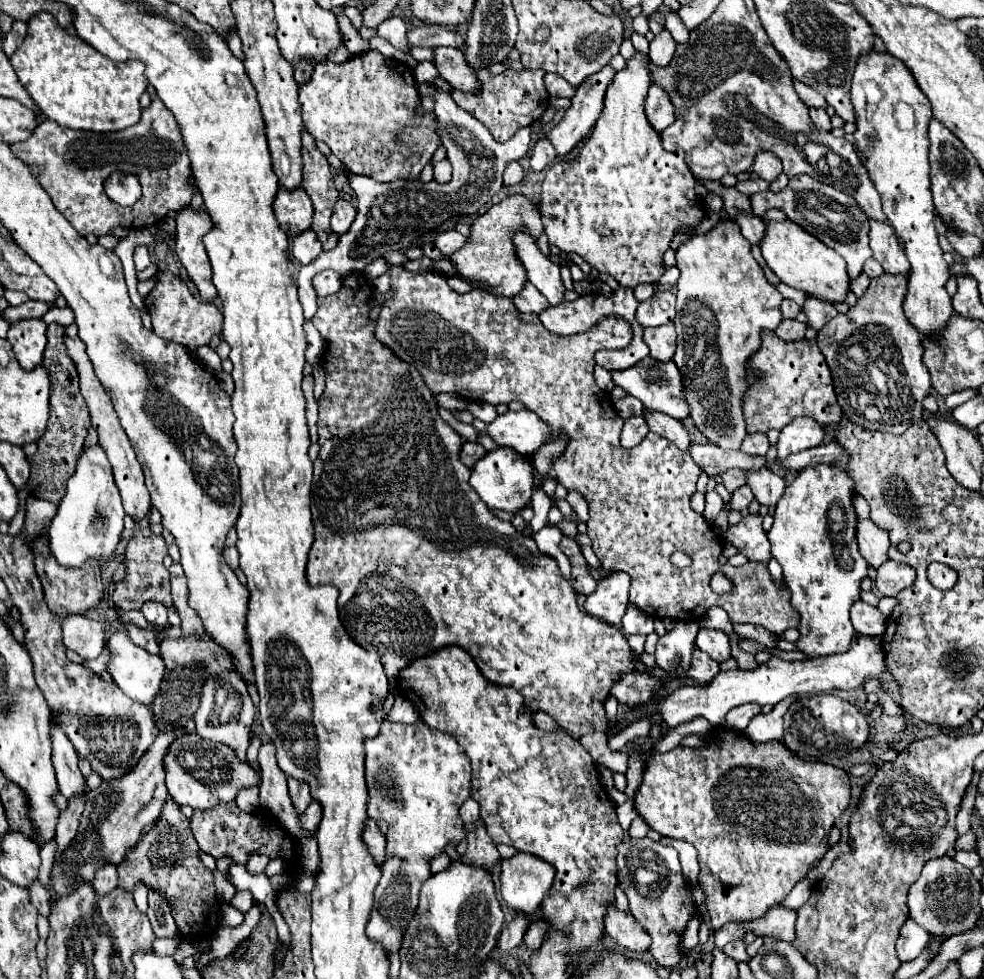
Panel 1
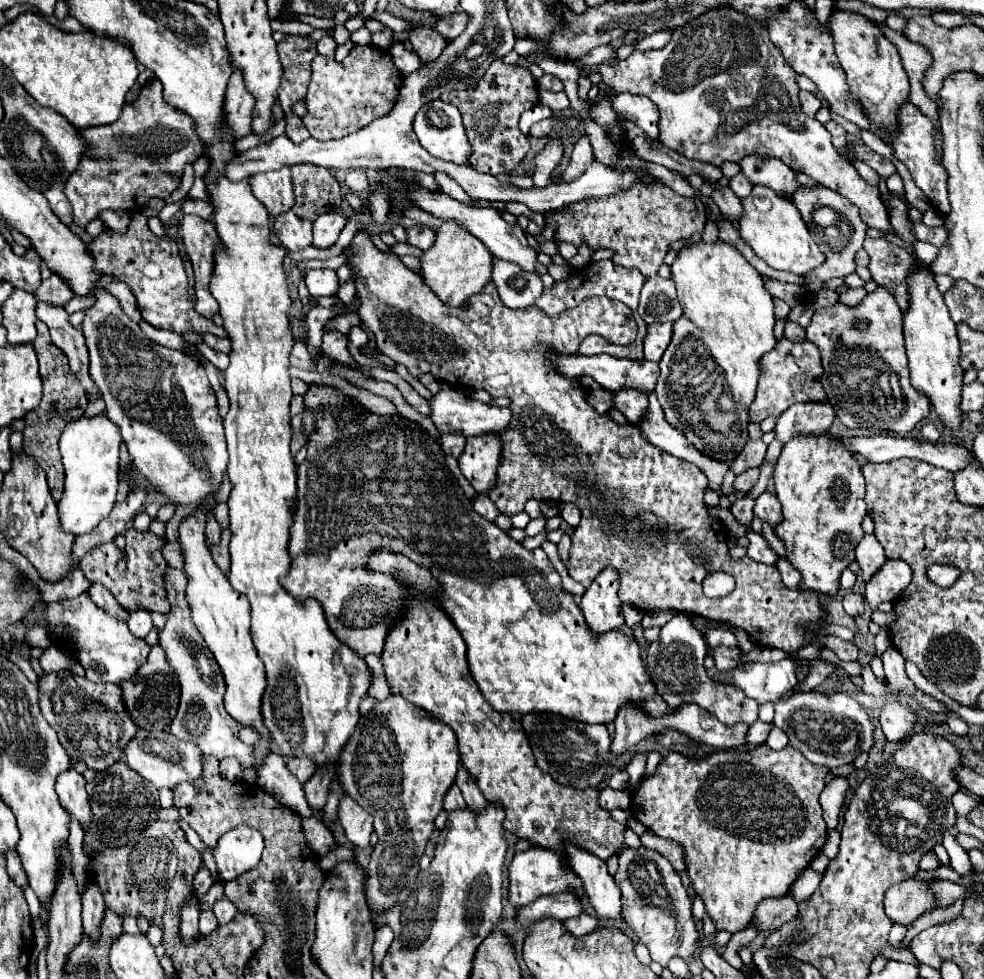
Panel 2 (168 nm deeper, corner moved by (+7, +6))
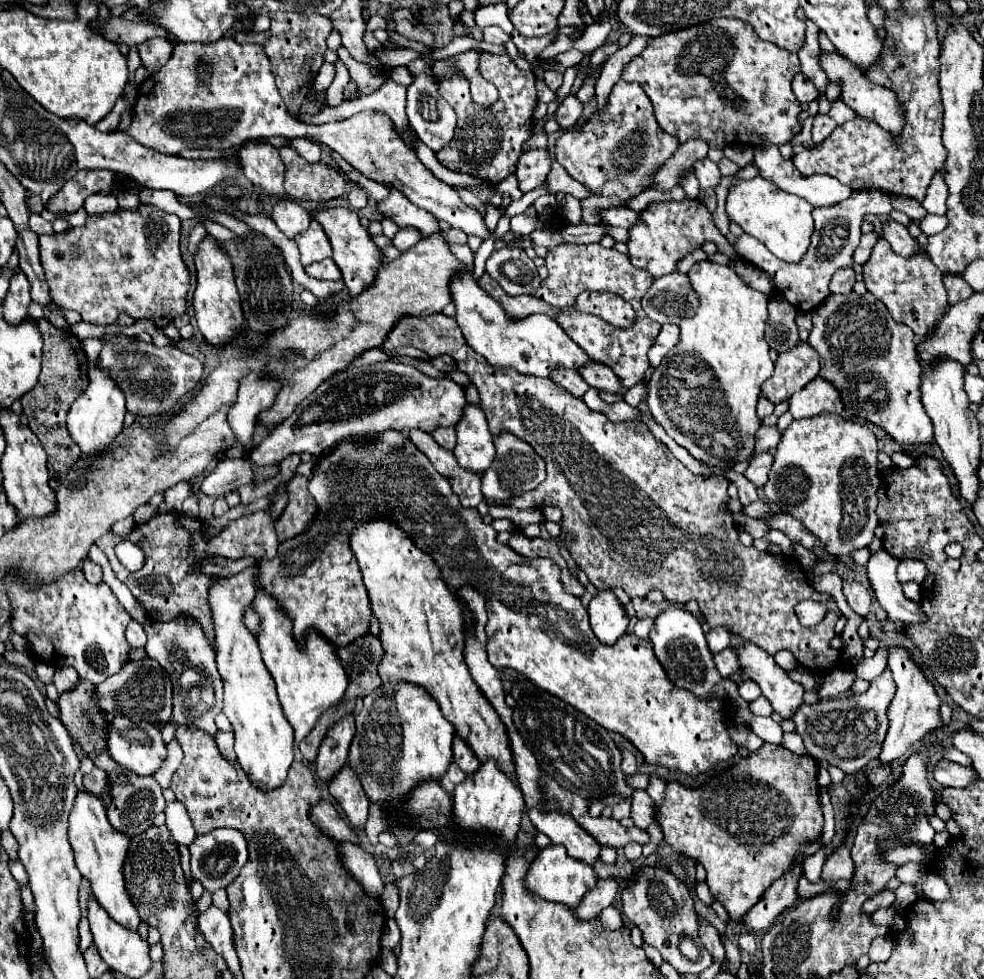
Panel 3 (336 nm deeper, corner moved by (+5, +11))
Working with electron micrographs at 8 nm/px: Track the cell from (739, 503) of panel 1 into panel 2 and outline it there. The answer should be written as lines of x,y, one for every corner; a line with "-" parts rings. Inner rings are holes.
747,469
747,471
743,471
743,473
737,475
737,479
735,479
735,489
737,489
739,493
749,493
751,487
757,483
757,477
759,477
759,471
757,471
757,469

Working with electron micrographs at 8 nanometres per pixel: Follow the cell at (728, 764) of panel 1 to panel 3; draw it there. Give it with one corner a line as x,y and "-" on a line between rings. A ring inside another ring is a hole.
763,744
749,758
743,758
733,768
711,778
703,788
689,790
671,782
665,794
663,806
657,808
657,822
663,828
665,840
673,850
703,864
709,890
725,906
731,920
741,920
743,914
761,900
761,894
765,894
771,882
789,870
797,850
805,842
817,840
823,828
817,762
811,756
797,756
783,746

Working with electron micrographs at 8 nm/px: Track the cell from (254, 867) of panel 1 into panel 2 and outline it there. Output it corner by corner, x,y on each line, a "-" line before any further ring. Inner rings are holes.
239,825
225,833
213,849
217,869
223,881
233,881
251,871
263,853
263,837
259,831

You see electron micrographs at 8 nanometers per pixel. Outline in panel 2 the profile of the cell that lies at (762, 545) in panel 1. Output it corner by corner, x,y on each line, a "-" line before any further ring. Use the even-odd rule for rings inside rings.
741,497
741,499
737,499
737,501
733,503
733,507
731,507
731,513
735,515
735,519
737,519
741,525
749,527
749,523
751,523
751,519
753,519
753,499
751,499
751,497

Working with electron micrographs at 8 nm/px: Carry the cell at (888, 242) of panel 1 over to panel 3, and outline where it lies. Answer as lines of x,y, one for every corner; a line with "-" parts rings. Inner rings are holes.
883,238
873,246
867,264
863,264
863,282
867,286
867,292
871,292
877,300
881,300
887,306
893,320
907,324
919,338
935,328
935,324
943,318
949,306
941,270
933,266
933,262
927,256
917,258
897,256
891,250
889,242
885,242

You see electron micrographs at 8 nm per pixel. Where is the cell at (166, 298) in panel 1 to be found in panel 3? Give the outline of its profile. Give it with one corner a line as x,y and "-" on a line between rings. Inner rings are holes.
151,206
151,218
139,212
149,210
115,210
109,214
93,214
87,216
85,226
69,228
63,234
39,236
39,252
41,266
45,270
45,280
49,286
51,300
63,310
75,310
89,324
113,324
121,312
127,312
131,318
141,320
147,318
155,322
155,326
165,328
173,322
177,314
187,310
187,290
189,290
189,270
181,260
179,252
179,230
181,220
175,214
167,214
157,206
-
79,234
75,244
75,258
69,258
69,246
73,246
73,236

